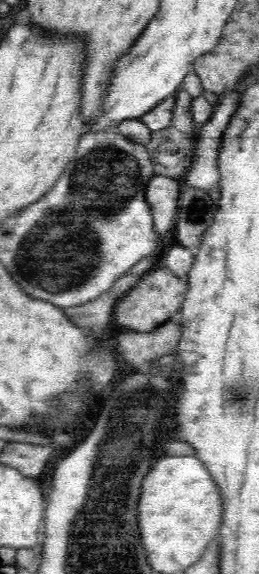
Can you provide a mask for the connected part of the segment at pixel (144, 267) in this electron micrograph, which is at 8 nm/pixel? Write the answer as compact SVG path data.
M153 253L152 255L143 258L143 260L141 260L134 268L131 268L130 272L121 276L119 280L115 282L115 285L109 289L108 292L101 294L99 298L87 302L87 304L62 309L63 313L65 313L65 317L67 317L69 321L73 321L75 325L81 328L88 330L94 328L99 330L99 333L104 332L104 328L109 322L114 323L113 310L115 310L115 304L118 304L145 276L148 276L149 273L158 268L162 268L162 257L157 255L157 253Z

